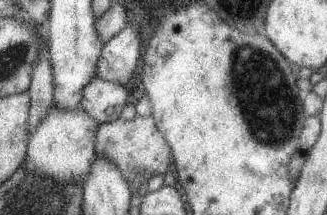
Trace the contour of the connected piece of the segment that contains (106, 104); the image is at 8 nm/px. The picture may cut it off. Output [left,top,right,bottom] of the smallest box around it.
[80,77,127,124]

